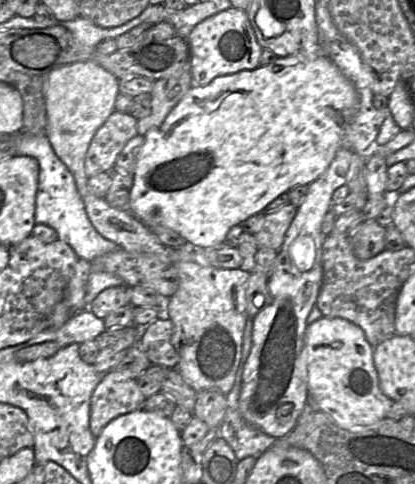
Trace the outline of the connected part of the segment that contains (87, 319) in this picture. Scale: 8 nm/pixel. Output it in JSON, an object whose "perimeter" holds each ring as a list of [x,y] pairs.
{"perimeter":[[[88,308],[76,312],[62,327],[57,330],[45,330],[30,340],[18,344],[18,350],[38,345],[44,342],[54,341],[61,347],[72,343],[81,344],[88,340],[94,340],[106,330],[103,319],[97,318]]]}

